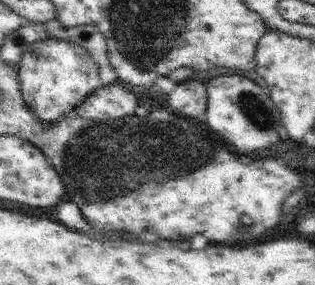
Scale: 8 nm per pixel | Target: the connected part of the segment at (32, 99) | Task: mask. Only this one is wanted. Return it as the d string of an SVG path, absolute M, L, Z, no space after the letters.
M43 40L35 42L25 50L19 62L18 76L21 80L21 90L29 110L43 122L51 124L63 118L67 112L77 108L87 96L102 86L99 79L99 67L89 52L69 40Z

